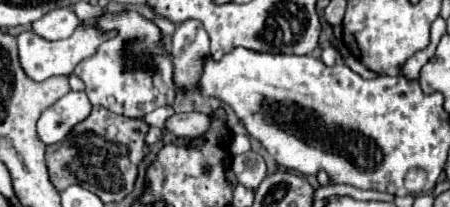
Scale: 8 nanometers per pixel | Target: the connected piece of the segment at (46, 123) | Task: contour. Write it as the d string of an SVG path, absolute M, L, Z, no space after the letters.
M68 92L54 106L50 106L38 120L38 134L44 144L56 144L64 140L70 130L88 118L92 104L86 92Z

